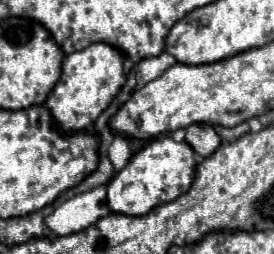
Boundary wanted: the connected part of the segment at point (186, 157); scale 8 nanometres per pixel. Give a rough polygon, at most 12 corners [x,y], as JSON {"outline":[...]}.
{"outline":[[160,136],[110,180],[110,212],[142,216],[194,180],[188,142]]}

